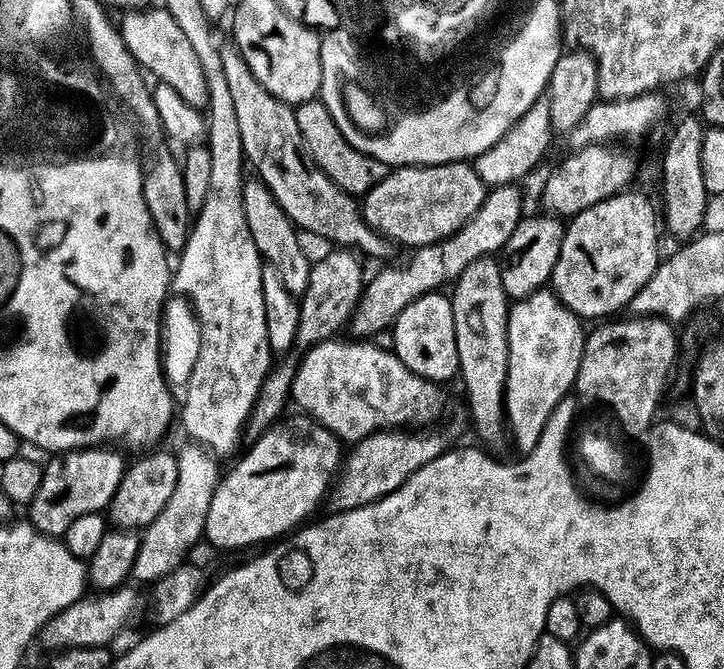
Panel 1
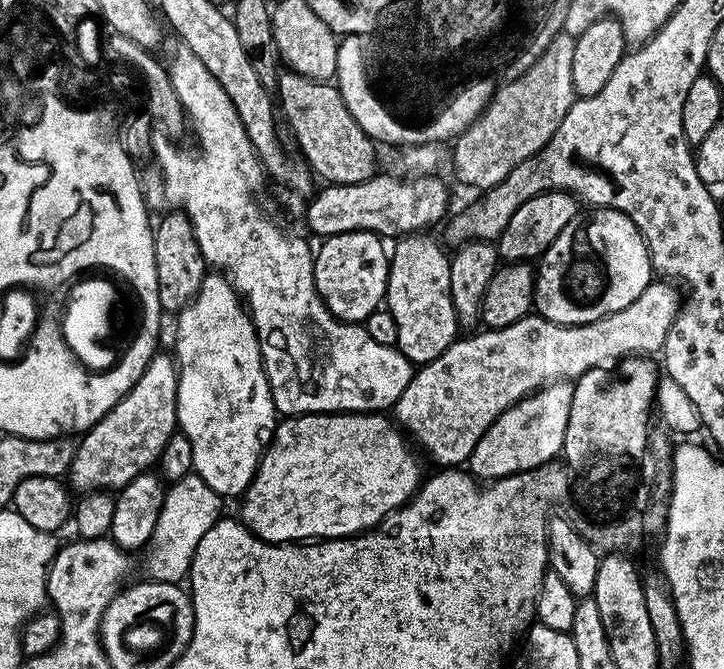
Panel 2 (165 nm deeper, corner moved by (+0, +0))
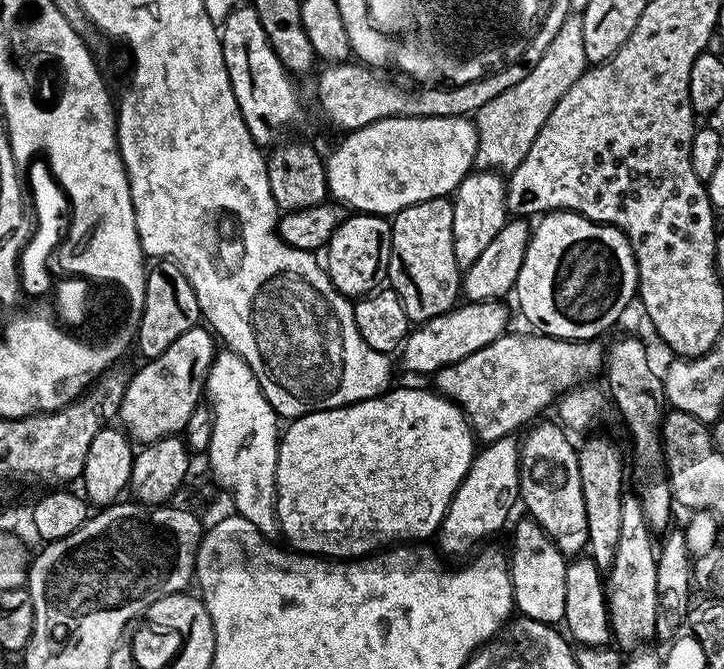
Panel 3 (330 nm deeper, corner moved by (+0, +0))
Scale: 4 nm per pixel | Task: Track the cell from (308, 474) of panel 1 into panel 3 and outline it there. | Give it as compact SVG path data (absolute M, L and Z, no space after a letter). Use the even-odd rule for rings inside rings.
M395 388L385 395L375 396L372 400L363 400L357 404L347 404L344 408L324 408L321 412L308 412L305 416L295 417L285 432L283 429L276 450L276 523L279 535L284 535L297 553L321 558L363 558L383 549L385 545L392 546L397 542L424 542L427 541L424 540L427 536L435 537L439 533L440 524L448 512L450 502L472 465L474 432L463 411L451 400L445 400L439 392L427 392L424 388Z

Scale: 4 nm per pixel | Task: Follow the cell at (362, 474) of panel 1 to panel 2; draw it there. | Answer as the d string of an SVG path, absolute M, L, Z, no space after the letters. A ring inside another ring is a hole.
M660 278L648 284L646 290L642 290L642 294L626 306L626 310L606 314L606 318L598 318L598 322L559 324L538 314L529 314L518 322L510 322L510 326L480 330L477 336L461 335L446 351L438 354L438 358L419 365L413 371L410 386L402 390L402 398L398 398L396 403L395 423L407 433L411 443L421 453L429 452L433 462L441 469L467 465L482 434L486 434L492 423L522 398L540 391L547 384L555 384L557 380L575 381L577 376L586 374L591 368L611 365L625 356L659 353L666 342L666 334L670 334L670 326L674 326L676 315L680 313L681 303L682 296L677 285Z

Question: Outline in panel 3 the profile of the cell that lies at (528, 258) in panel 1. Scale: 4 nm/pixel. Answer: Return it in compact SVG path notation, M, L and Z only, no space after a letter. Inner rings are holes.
M473 299L473 304L453 307L451 311L417 327L420 328L417 332L409 331L402 344L405 366L412 372L435 374L448 364L456 364L470 354L490 346L490 342L509 331L508 308L498 299Z

